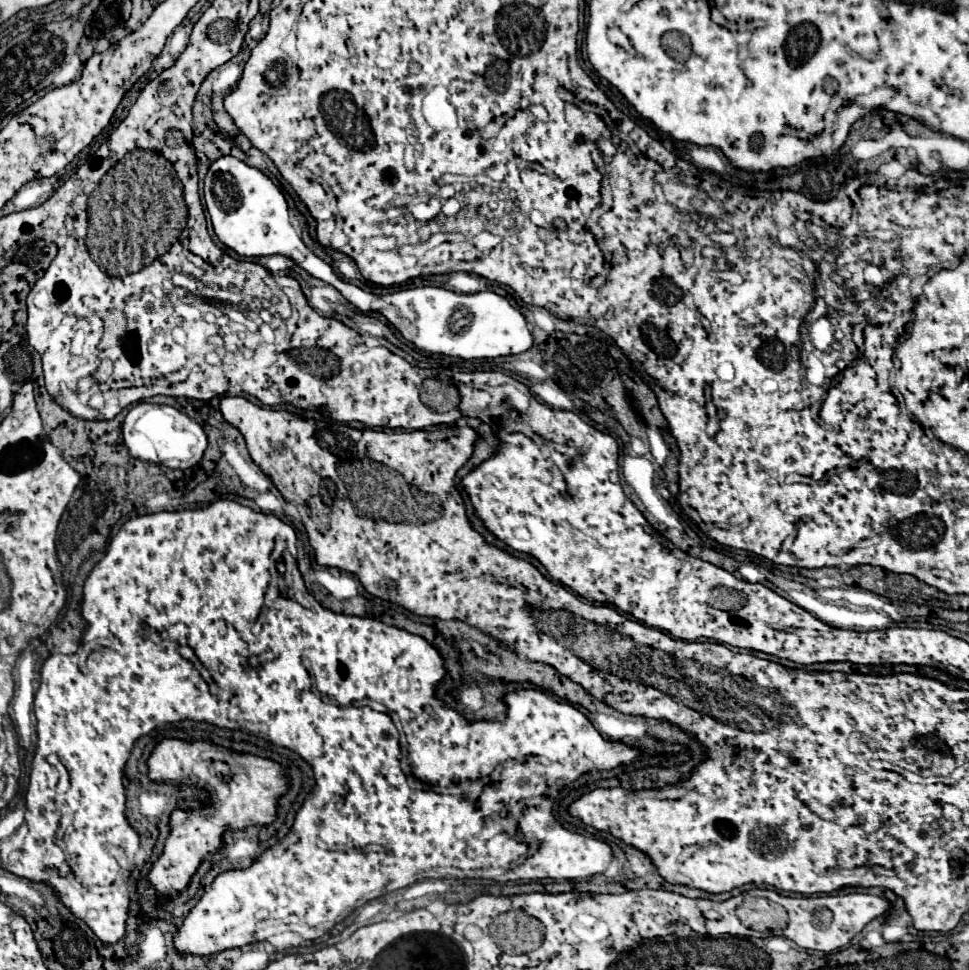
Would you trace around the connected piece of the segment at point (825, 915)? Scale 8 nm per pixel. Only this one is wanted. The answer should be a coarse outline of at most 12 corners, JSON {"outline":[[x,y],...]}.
{"outline":[[873,894],[783,896],[783,936],[835,952],[889,912]]}

